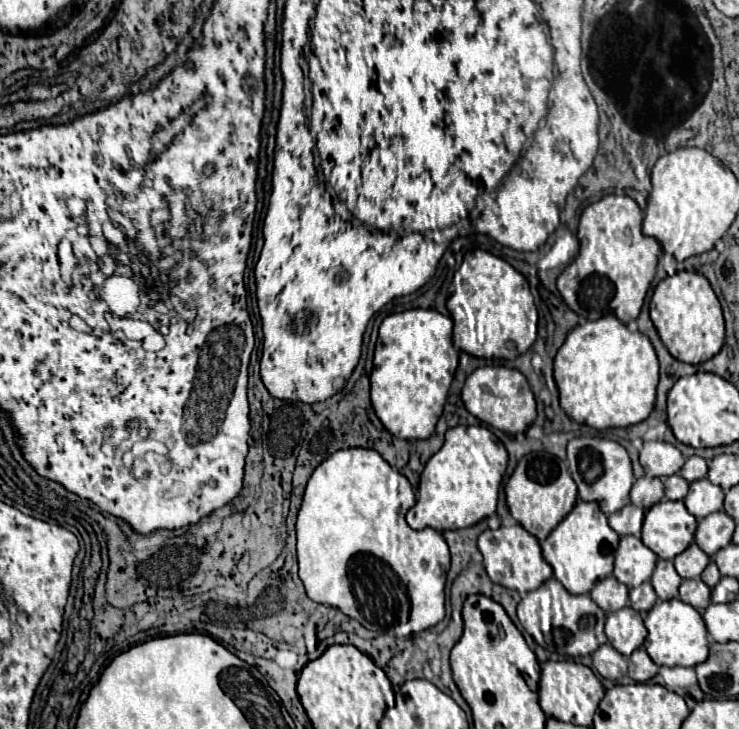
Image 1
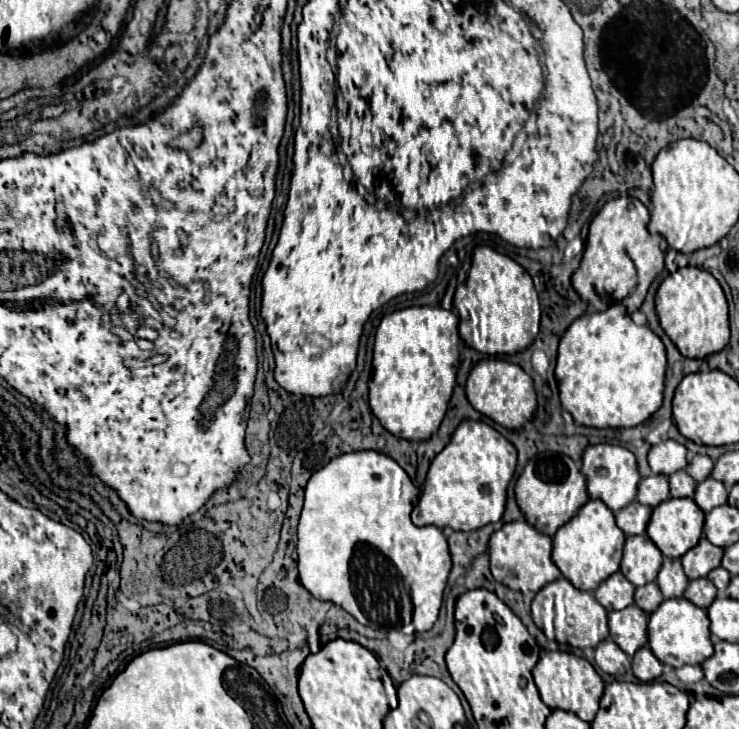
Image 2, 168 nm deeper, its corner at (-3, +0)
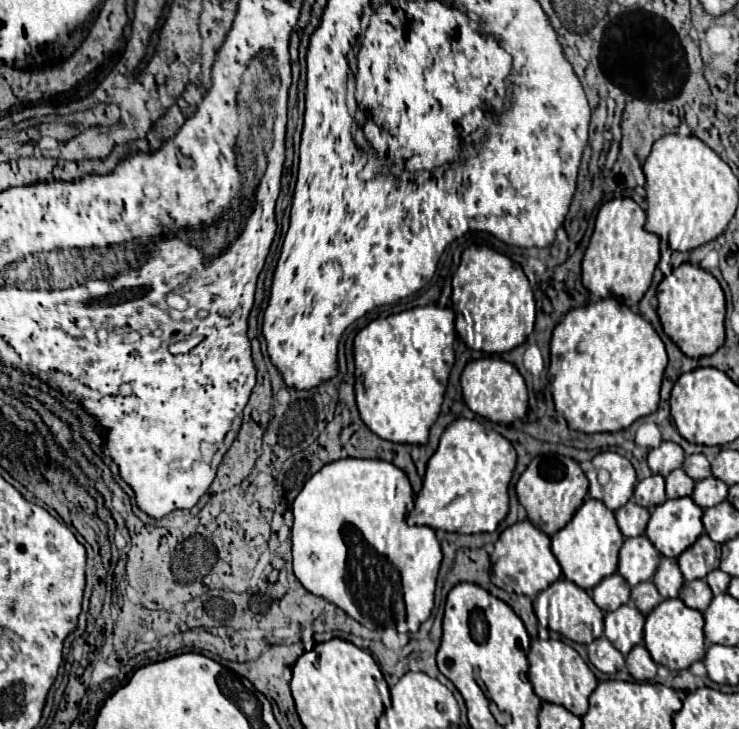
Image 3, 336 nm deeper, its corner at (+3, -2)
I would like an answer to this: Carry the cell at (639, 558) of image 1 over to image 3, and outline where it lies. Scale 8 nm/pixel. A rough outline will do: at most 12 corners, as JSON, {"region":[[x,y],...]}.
{"region":[[641,535],[625,539],[619,575],[627,583],[649,581],[659,551]]}

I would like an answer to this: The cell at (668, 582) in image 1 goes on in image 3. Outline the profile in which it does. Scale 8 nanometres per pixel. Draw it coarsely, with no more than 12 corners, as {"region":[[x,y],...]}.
{"region":[[661,557],[653,583],[663,599],[677,597],[683,575],[677,559]]}

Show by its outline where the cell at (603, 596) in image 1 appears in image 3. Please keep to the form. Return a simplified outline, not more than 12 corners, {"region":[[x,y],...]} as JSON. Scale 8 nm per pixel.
{"region":[[613,573],[591,593],[595,605],[609,613],[629,603],[631,587]]}

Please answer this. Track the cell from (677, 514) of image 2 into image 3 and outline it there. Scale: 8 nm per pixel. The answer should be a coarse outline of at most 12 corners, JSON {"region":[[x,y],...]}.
{"region":[[691,497],[657,505],[647,537],[679,557],[703,533],[703,509]]}

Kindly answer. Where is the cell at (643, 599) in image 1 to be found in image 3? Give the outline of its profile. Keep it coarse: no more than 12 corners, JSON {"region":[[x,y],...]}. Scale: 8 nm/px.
{"region":[[653,581],[631,589],[631,601],[643,615],[659,605],[661,597]]}

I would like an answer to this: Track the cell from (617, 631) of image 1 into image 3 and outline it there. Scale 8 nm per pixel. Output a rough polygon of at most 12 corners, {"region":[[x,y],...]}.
{"region":[[633,605],[605,615],[605,637],[627,655],[643,641]]}

